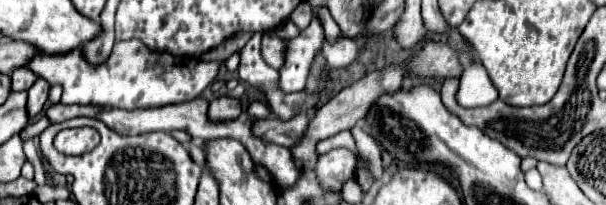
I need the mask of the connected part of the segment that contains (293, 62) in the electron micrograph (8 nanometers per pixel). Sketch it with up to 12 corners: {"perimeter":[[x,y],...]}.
{"perimeter":[[319,16],[289,40],[283,92],[301,92],[325,34]]}

